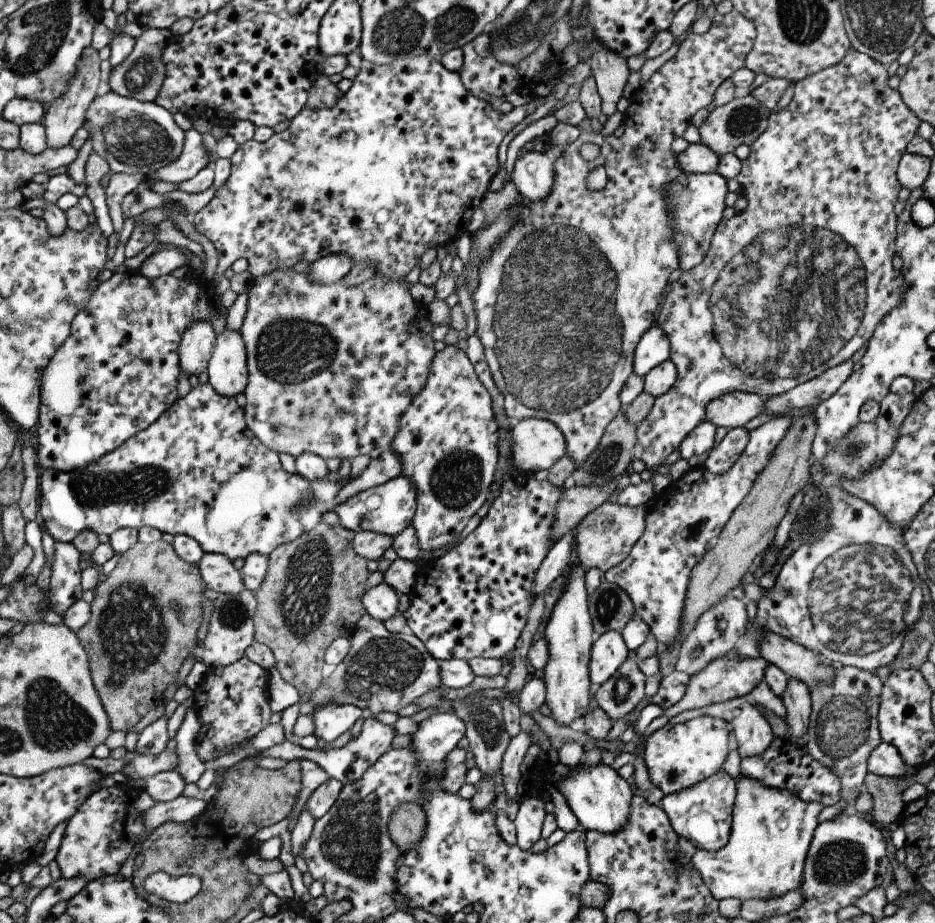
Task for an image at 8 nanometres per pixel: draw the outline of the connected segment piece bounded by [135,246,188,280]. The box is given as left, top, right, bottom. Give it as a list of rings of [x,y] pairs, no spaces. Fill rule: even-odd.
[[[174,246],[172,250],[156,251],[145,259],[135,273],[148,280],[154,280],[155,278],[169,275],[172,270],[176,270],[180,266],[187,265],[188,259],[178,248]]]

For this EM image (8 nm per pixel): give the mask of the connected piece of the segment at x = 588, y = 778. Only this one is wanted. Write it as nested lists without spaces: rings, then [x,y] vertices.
[[[582,763],[568,767],[568,774],[563,776],[559,783],[552,782],[564,795],[566,802],[576,815],[579,824],[586,831],[597,830],[603,833],[621,831],[630,819],[631,800],[634,794],[634,786],[631,781],[625,780],[617,770],[605,763],[586,767]]]

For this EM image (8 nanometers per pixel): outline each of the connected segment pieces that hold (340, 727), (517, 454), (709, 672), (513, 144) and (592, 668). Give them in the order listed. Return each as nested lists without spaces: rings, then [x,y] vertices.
[[[325,704],[311,712],[315,729],[314,735],[326,742],[336,740],[338,736],[348,732],[362,716],[362,709],[353,704]]]
[[[536,416],[519,420],[511,430],[511,462],[527,474],[549,469],[567,454],[562,431],[546,419]]]
[[[735,648],[723,657],[716,657],[707,667],[689,675],[689,681],[681,700],[667,708],[662,716],[654,718],[646,728],[646,732],[643,732],[643,736],[647,738],[654,731],[670,723],[676,714],[680,714],[684,710],[707,707],[714,703],[723,703],[736,697],[750,695],[754,687],[764,679],[768,665],[770,665],[769,662],[760,656],[753,659],[740,659],[739,652]]]
[[[553,114],[546,115],[534,121],[511,140],[507,148],[507,160],[505,162],[507,169],[506,179],[508,183],[511,180],[512,168],[514,168],[515,161],[525,143],[532,142],[536,137],[548,135],[557,124],[557,118]]]
[[[608,631],[594,641],[589,660],[590,682],[606,682],[620,665],[627,659],[629,648],[621,633]]]

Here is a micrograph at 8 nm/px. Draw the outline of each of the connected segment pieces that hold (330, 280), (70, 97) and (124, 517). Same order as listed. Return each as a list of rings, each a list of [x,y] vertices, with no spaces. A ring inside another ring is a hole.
[[[326,255],[311,263],[307,275],[316,283],[331,285],[343,279],[352,266],[346,255]]]
[[[91,46],[84,50],[81,59],[76,64],[77,71],[73,73],[67,91],[59,99],[51,102],[50,106],[46,106],[42,123],[45,128],[48,149],[59,149],[70,145],[76,131],[84,126],[88,105],[95,99],[96,90],[100,84],[100,62],[97,50]]]
[[[209,382],[205,384],[198,383],[197,386],[189,389],[188,394],[184,398],[176,399],[175,403],[167,411],[164,411],[158,417],[157,421],[154,421],[150,426],[144,428],[144,430],[138,431],[118,448],[101,456],[95,463],[87,467],[74,469],[72,472],[58,472],[53,468],[41,469],[39,475],[39,492],[41,497],[39,513],[44,522],[42,527],[55,541],[72,543],[74,537],[83,530],[93,530],[97,535],[106,534],[106,536],[109,536],[115,530],[121,528],[128,527],[139,531],[142,526],[152,526],[152,528],[158,528],[162,533],[168,532],[168,534],[173,535],[191,536],[194,540],[198,541],[204,553],[220,553],[227,556],[231,561],[236,560],[236,558],[245,559],[252,553],[258,553],[268,557],[271,552],[274,552],[276,547],[296,540],[305,532],[310,532],[310,530],[321,522],[320,520],[322,520],[322,516],[326,512],[334,511],[337,505],[342,504],[345,500],[369,488],[384,485],[385,482],[401,475],[399,456],[390,447],[378,451],[377,456],[371,459],[371,464],[356,478],[349,476],[343,480],[338,477],[338,472],[333,471],[330,471],[323,479],[318,480],[308,480],[296,472],[287,472],[282,469],[277,454],[276,451],[264,446],[253,435],[253,432],[249,430],[248,425],[245,423],[245,412],[236,403],[234,397],[228,398],[218,394]],[[220,472],[228,472],[228,476],[226,476],[224,482],[220,482],[220,488],[218,488],[218,494],[216,494],[216,484],[218,484],[218,474]]]

